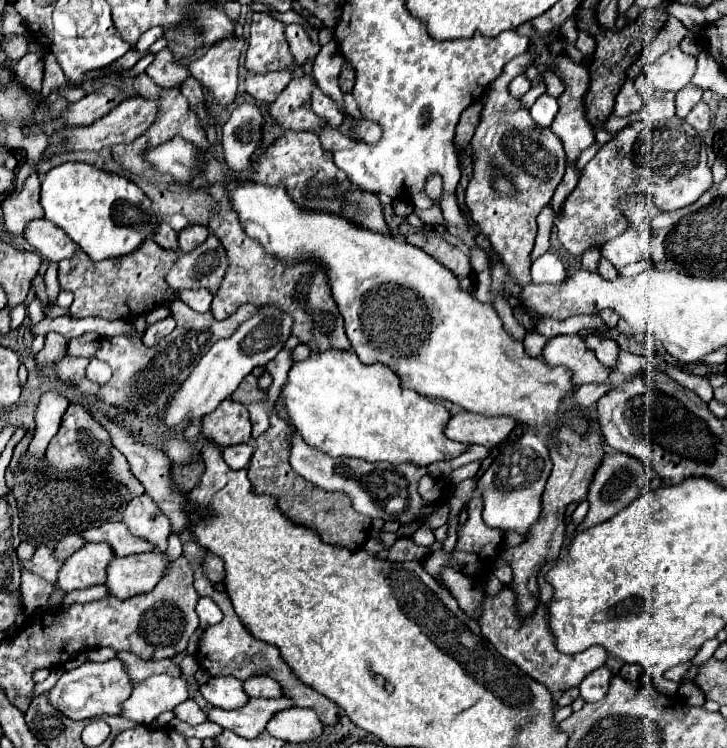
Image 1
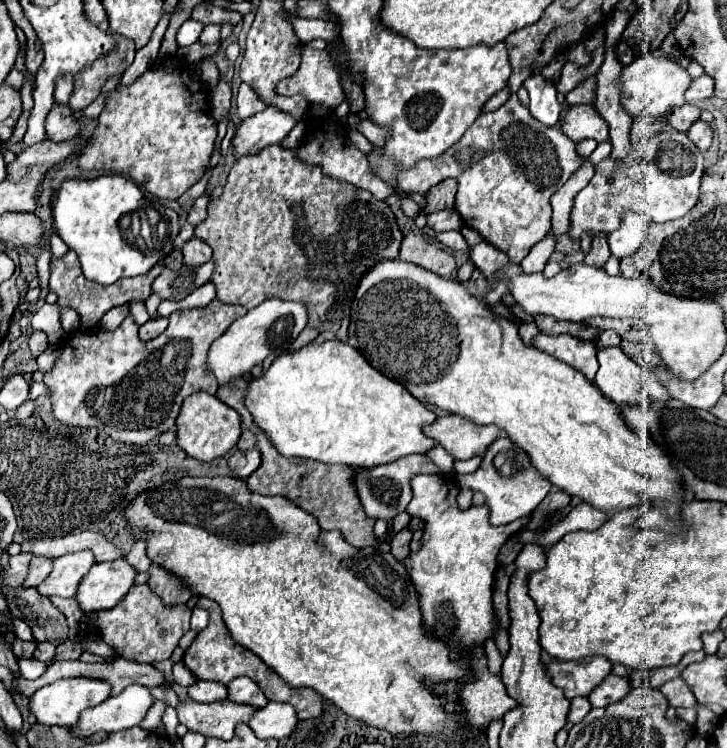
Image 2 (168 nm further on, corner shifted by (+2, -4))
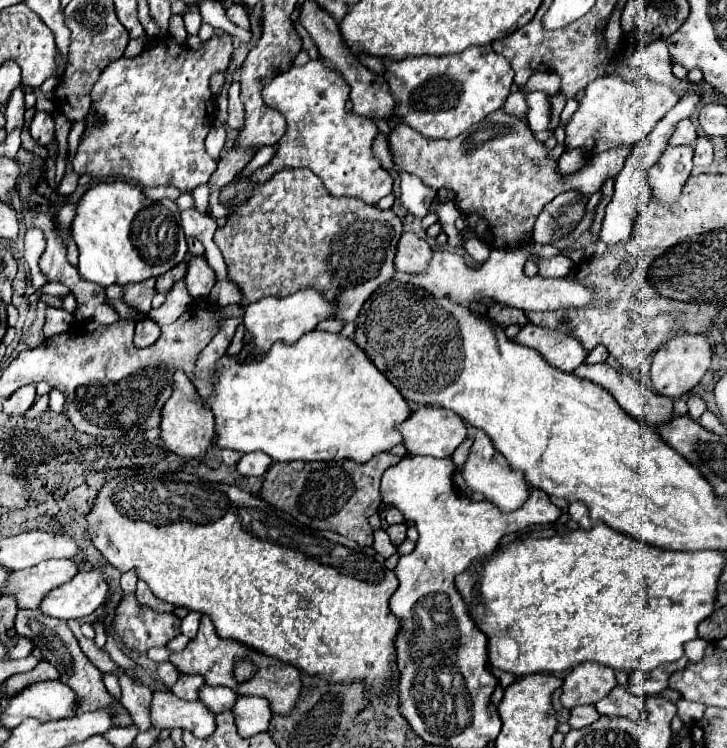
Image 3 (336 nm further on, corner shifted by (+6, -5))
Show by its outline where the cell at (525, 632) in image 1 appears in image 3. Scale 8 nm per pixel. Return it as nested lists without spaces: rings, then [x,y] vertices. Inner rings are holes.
[[[587,661],[565,675],[559,701],[567,709],[577,705],[593,705],[603,699],[615,685],[615,671],[611,667]]]

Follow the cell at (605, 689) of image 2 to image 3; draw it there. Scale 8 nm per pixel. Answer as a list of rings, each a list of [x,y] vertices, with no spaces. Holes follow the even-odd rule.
[[[615,685],[615,689],[595,703],[601,715],[623,715],[623,717],[639,717],[643,699],[631,695],[625,685]]]

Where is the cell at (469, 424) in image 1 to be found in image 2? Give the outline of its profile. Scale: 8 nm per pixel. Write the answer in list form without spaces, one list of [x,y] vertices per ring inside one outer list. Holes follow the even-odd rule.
[[[447,414],[427,424],[423,432],[441,444],[455,460],[467,460],[483,456],[501,430],[495,426],[479,426],[459,414]]]

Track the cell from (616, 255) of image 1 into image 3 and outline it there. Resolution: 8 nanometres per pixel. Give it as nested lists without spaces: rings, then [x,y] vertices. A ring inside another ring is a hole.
[[[689,93],[685,95],[659,123],[657,127],[645,137],[641,139],[637,145],[633,145],[633,151],[631,155],[625,159],[625,165],[623,169],[619,171],[619,175],[615,177],[615,195],[611,199],[611,203],[607,205],[607,211],[605,211],[605,219],[603,219],[603,227],[601,227],[601,241],[607,243],[607,245],[617,245],[617,243],[623,243],[623,241],[629,241],[631,239],[631,233],[633,233],[633,225],[639,217],[639,211],[641,207],[649,201],[649,195],[651,195],[651,187],[649,187],[649,181],[647,181],[647,171],[653,163],[657,163],[657,157],[661,157],[661,153],[665,151],[665,145],[669,145],[669,137],[675,129],[675,125],[681,121],[681,119],[687,119],[691,117],[691,113],[697,109],[701,101],[701,95],[697,93]]]

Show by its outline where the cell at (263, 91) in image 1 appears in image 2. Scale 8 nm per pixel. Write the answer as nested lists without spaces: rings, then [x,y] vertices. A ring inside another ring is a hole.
[[[241,84],[239,94],[237,94],[237,108],[239,108],[239,118],[245,120],[245,118],[249,118],[249,116],[253,116],[253,114],[257,114],[261,110],[265,110],[267,104],[257,98],[255,90],[249,88],[249,84]]]

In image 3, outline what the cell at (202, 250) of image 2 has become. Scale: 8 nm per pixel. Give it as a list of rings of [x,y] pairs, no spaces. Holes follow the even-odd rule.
[[[191,255],[183,281],[187,283],[187,289],[193,297],[209,295],[211,287],[215,285],[215,271],[207,263],[205,255]]]

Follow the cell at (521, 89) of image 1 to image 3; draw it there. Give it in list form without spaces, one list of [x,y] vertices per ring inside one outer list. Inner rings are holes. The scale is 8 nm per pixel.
[[[521,91],[517,93],[511,93],[503,105],[503,109],[509,113],[509,115],[515,115],[515,117],[521,117],[525,119],[525,111],[527,111],[527,105],[525,105],[525,97]]]

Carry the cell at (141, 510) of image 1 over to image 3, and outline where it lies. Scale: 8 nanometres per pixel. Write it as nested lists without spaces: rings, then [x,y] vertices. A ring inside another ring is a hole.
[[[135,569],[123,573],[123,577],[121,577],[121,589],[123,589],[123,593],[133,593],[135,591],[135,583],[137,583],[137,571]]]

